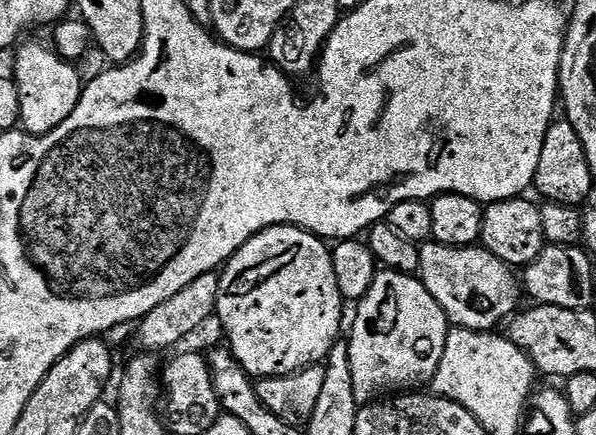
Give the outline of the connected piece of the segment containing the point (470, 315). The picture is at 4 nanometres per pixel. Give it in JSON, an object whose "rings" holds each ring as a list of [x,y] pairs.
{"rings":[[[425,241],[420,249],[421,284],[435,297],[454,328],[492,332],[496,323],[504,324],[522,306],[523,287],[518,276],[517,279],[513,276],[514,268],[485,247],[448,247],[436,241]]]}

